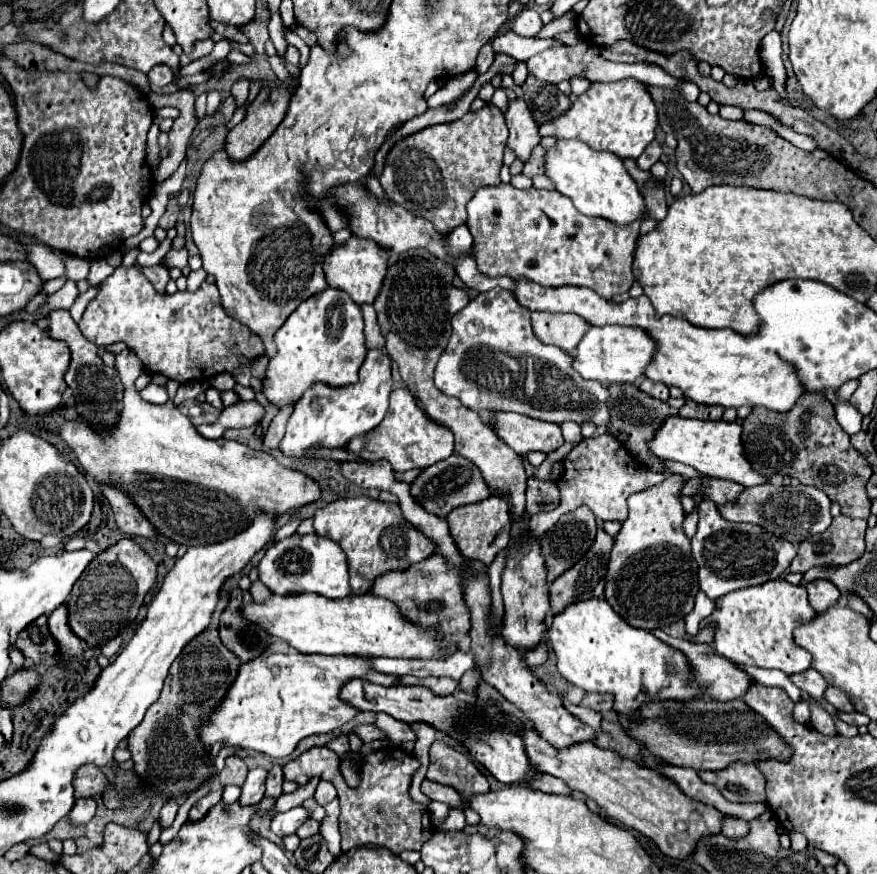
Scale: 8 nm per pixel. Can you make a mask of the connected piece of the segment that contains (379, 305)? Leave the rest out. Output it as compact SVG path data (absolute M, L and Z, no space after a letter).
M426 255L426 259L410 259L410 261L402 261L402 263L396 263L388 269L386 273L386 279L384 279L384 287L380 291L380 295L376 297L374 301L374 309L378 313L378 323L380 323L380 329L382 329L382 335L386 337L386 351L388 355L392 357L392 361L396 361L398 365L398 371L404 379L404 383L408 385L408 389L412 391L414 399L420 403L420 407L424 409L424 413L448 427L454 437L456 437L456 453L470 459L482 473L482 479L488 483L490 489L498 491L500 495L504 497L510 497L510 505L512 505L512 511L514 511L514 519L520 521L522 515L526 513L526 471L524 471L524 463L522 463L522 457L512 451L504 441L498 439L498 435L480 419L480 415L468 407L464 407L464 403L460 403L460 399L452 399L448 395L444 395L434 383L432 383L432 371L440 359L440 355L444 353L444 347L450 339L450 319L462 309L466 307L468 303L468 295L462 291L462 289L456 289L452 285L448 285L440 273L444 273L444 267L436 267L440 265L440 259L434 259L432 255Z

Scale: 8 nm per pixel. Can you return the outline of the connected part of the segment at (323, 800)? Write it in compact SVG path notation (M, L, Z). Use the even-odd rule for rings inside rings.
M320 781L320 783L318 783L318 789L316 789L316 793L314 793L314 799L318 801L318 805L324 807L324 805L330 803L334 797L336 797L334 785L332 785L330 781Z

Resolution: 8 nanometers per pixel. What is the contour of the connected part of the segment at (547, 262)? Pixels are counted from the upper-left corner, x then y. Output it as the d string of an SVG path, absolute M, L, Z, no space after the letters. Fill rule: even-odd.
M498 185L498 187L484 187L478 189L474 199L468 203L468 229L474 237L476 249L476 263L482 273L490 277L498 275L522 275L528 277L544 287L562 287L562 285L578 285L590 287L600 297L612 299L618 293L626 293L634 281L632 275L632 253L636 247L636 237L642 221L630 225L614 225L606 219L584 217L566 195L558 191L544 191L544 189L528 189L520 191L512 185Z

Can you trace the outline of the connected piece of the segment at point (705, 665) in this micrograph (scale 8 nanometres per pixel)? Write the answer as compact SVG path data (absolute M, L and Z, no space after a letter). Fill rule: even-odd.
M661 629L651 630L665 643L672 643L672 647L680 649L690 665L694 667L694 685L700 681L706 681L710 687L704 691L704 697L718 699L718 701L730 701L730 699L740 699L748 687L750 687L750 677L732 661L726 657L720 657L712 651L710 645L704 643L692 643L686 639L672 639Z

